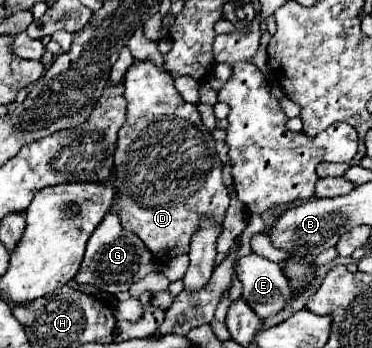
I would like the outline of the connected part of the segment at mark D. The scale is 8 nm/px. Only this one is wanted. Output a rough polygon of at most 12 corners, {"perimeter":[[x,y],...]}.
{"perimeter":[[124,75],[116,209],[158,261],[230,205],[196,105]]}

